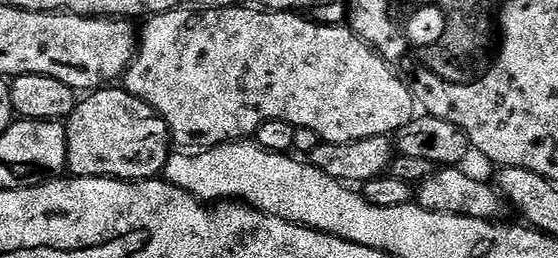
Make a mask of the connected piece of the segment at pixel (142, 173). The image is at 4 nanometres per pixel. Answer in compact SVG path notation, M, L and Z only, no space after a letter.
M110 85L91 91L86 99L75 106L70 118L65 120L68 141L66 166L71 176L80 179L124 179L141 181L161 176L172 154L172 140L168 125L140 97L128 93L121 86Z

